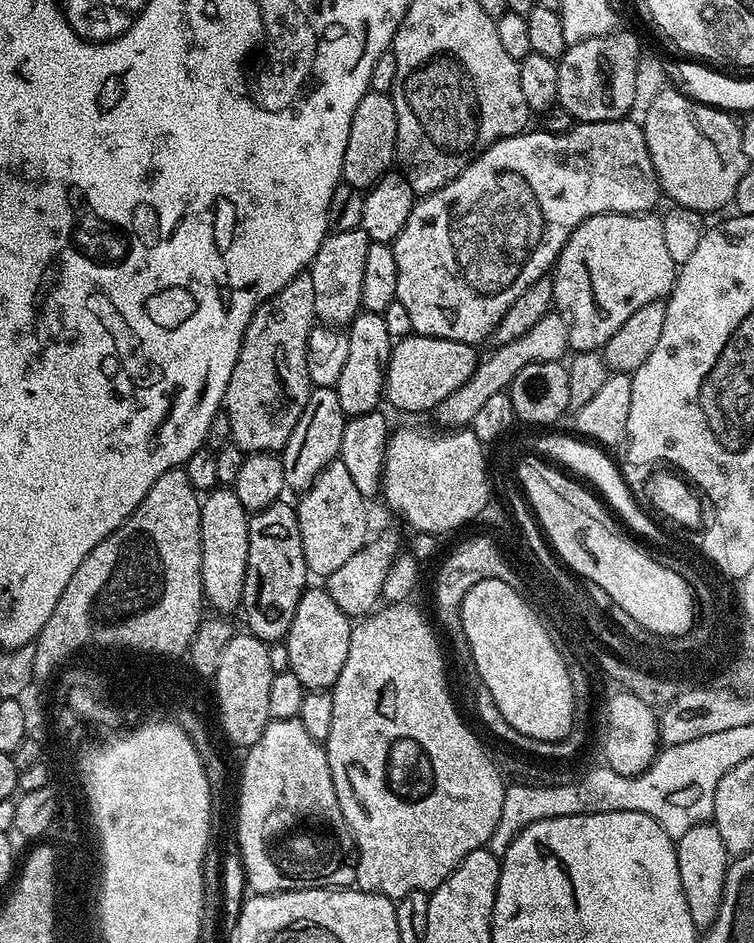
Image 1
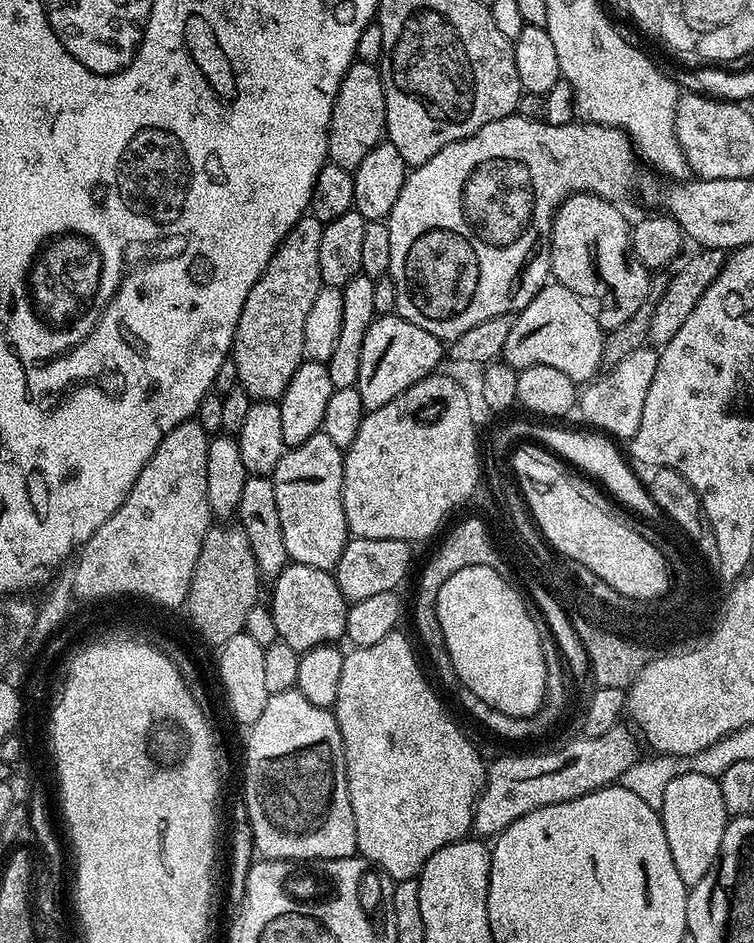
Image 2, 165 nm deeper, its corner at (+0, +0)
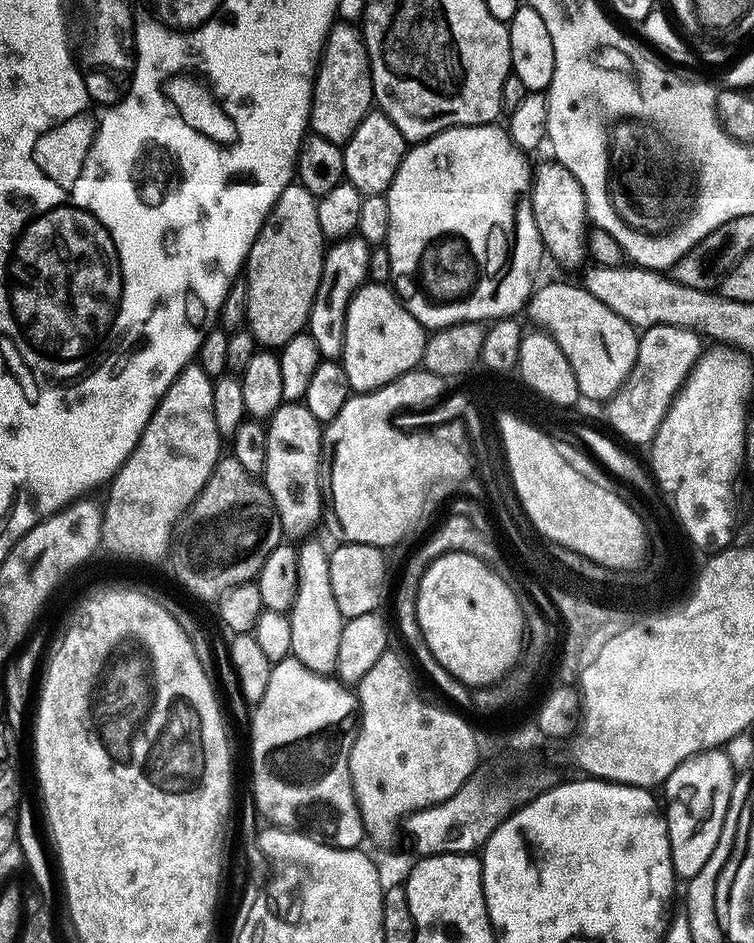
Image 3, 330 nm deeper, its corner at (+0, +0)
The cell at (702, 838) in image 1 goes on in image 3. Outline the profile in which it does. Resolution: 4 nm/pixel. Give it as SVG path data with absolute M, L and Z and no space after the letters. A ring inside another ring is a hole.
M711 748L709 752L699 752L679 764L674 774L664 781L662 793L666 805L672 869L681 881L693 880L698 870L706 866L706 858L714 854L714 846L718 846L722 826L726 822L726 810L730 806L730 794L737 775L737 769L730 766L727 751Z

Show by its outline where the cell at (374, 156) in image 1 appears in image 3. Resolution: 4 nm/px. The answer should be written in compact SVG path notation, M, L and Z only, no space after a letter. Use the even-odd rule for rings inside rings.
M337 22L328 32L316 69L316 81L312 83L312 105L308 111L311 131L343 146L350 134L358 130L358 122L373 108L372 71L363 31L355 24Z

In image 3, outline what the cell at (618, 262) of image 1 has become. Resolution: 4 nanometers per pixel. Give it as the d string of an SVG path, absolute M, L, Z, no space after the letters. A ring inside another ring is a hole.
M555 162L535 165L532 178L532 209L540 240L549 257L553 256L564 268L576 268L584 258L586 260L589 255L590 231L586 194L582 194L578 178L574 178L574 174L566 170L566 166Z

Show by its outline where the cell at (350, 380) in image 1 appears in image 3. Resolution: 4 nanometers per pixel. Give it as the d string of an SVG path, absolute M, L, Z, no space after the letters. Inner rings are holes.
M359 234L347 236L327 245L322 262L322 282L318 282L318 294L314 294L314 306L310 306L310 318L306 329L314 338L321 357L325 360L340 360L346 342L346 310L354 294L368 280L368 267L372 248Z

